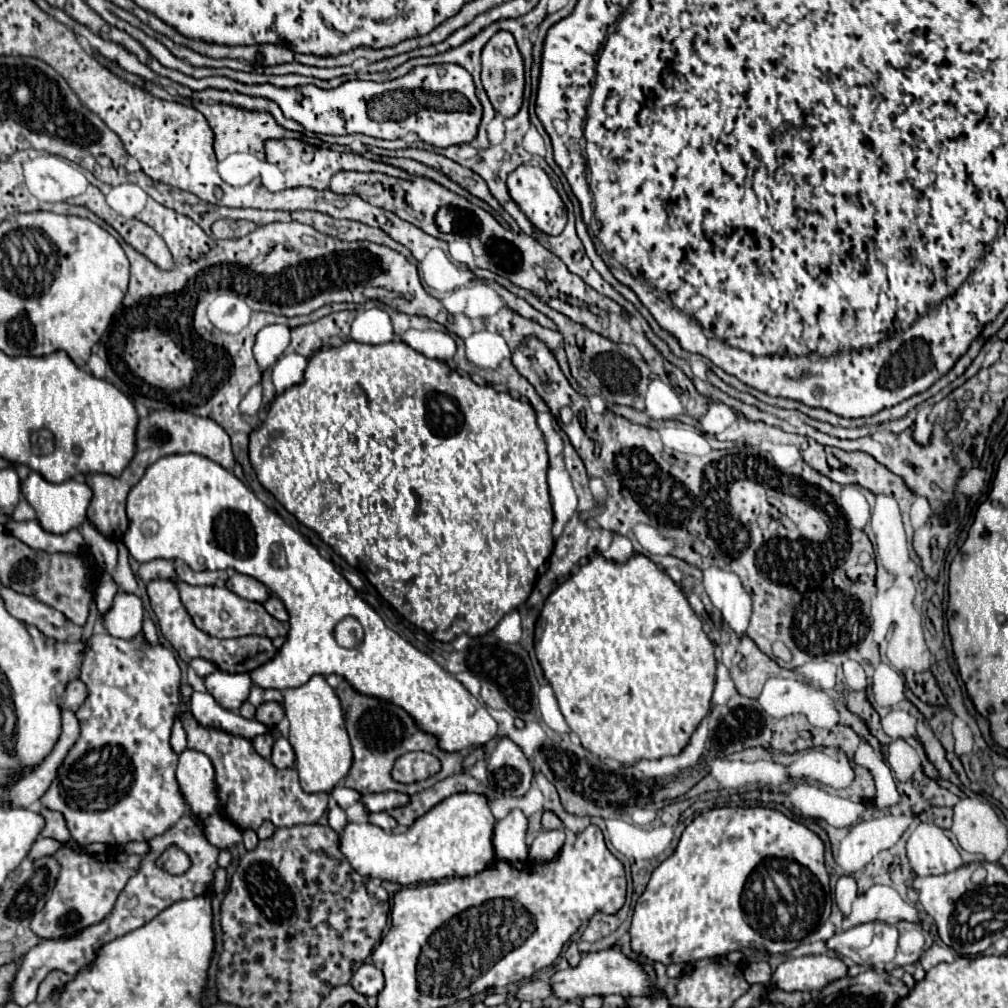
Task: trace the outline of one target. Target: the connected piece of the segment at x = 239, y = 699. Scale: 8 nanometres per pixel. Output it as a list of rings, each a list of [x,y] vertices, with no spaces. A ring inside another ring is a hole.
[[[214,671],[204,679],[208,693],[216,699],[216,703],[228,711],[238,711],[240,705],[248,699],[252,679],[248,673],[226,673],[226,671]]]

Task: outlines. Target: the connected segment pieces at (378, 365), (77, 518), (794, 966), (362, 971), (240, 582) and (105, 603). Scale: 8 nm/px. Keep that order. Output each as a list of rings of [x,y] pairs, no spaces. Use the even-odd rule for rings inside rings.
[[[344,341],[340,347],[322,347],[318,353],[314,353],[310,359],[308,359],[308,367],[304,371],[304,381],[298,383],[298,385],[292,385],[290,389],[282,391],[280,395],[276,395],[274,403],[270,405],[268,409],[268,415],[266,419],[262,421],[262,425],[258,429],[254,429],[250,433],[250,443],[248,443],[248,451],[250,451],[250,463],[256,471],[256,477],[258,481],[262,483],[262,487],[266,491],[270,491],[282,505],[288,513],[292,513],[300,523],[304,523],[306,527],[310,527],[312,531],[316,531],[322,541],[326,541],[350,567],[354,567],[354,563],[360,563],[362,567],[362,573],[364,577],[378,589],[378,593],[404,617],[408,619],[410,623],[414,623],[416,627],[424,629],[426,633],[434,633],[434,639],[438,641],[452,641],[456,639],[458,635],[462,633],[468,633],[470,637],[478,637],[478,635],[484,635],[486,631],[492,631],[498,621],[514,611],[520,603],[524,603],[528,599],[528,595],[532,593],[534,589],[534,583],[536,583],[536,577],[538,577],[538,569],[546,563],[546,559],[550,557],[552,553],[552,547],[554,547],[554,537],[552,537],[552,505],[550,505],[550,497],[548,497],[548,483],[546,483],[546,471],[548,471],[548,453],[546,453],[546,443],[544,443],[544,435],[542,431],[538,429],[536,425],[536,411],[532,409],[532,405],[528,401],[520,401],[520,399],[514,399],[510,393],[506,391],[496,391],[492,385],[476,385],[470,377],[464,377],[460,375],[456,369],[448,367],[444,361],[438,361],[438,359],[428,359],[424,357],[422,353],[414,351],[412,347],[408,347],[404,341],[388,341],[388,343],[382,343],[382,345],[366,345],[366,343],[356,343],[356,341]],[[264,447],[270,447],[272,453],[268,457],[262,457],[262,451]]]
[[[38,473],[28,475],[28,479],[22,483],[22,493],[36,511],[38,523],[50,533],[66,533],[70,529],[80,527],[86,521],[86,509],[92,499],[92,489],[86,483],[74,479],[68,479],[64,483],[50,483]]]
[[[804,955],[788,957],[772,975],[772,983],[782,991],[820,991],[824,985],[846,977],[846,965],[838,957]]]
[[[364,963],[352,977],[352,987],[362,995],[378,995],[384,987],[384,975],[372,963]]]
[[[234,573],[226,587],[230,591],[234,591],[236,595],[244,597],[244,599],[250,599],[250,601],[256,601],[256,603],[264,603],[268,597],[270,597],[270,591],[264,583],[260,583],[258,579],[254,577],[248,577],[248,575],[242,575],[242,573]]]
[[[102,573],[100,579],[98,579],[98,585],[96,585],[96,607],[98,607],[100,617],[112,607],[112,601],[114,601],[116,593],[118,593],[118,589],[116,589],[116,583],[114,583],[112,575]]]

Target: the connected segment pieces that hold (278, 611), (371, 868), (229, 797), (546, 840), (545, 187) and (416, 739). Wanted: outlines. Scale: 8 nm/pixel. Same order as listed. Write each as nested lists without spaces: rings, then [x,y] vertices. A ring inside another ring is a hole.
[[[272,595],[272,597],[264,603],[264,607],[266,607],[266,611],[268,611],[272,617],[276,617],[278,621],[282,621],[282,623],[288,621],[288,611],[286,611],[284,603],[282,603],[276,595]]]
[[[460,793],[444,799],[400,835],[386,833],[372,823],[348,823],[340,837],[340,849],[350,865],[366,877],[378,877],[400,885],[416,885],[434,879],[470,877],[494,863],[494,817],[488,801],[476,793]]]
[[[192,713],[182,717],[188,735],[188,747],[206,753],[216,767],[216,785],[220,797],[220,813],[240,831],[258,829],[262,821],[272,821],[276,827],[292,827],[298,823],[316,823],[328,805],[326,793],[306,793],[300,787],[296,769],[276,769],[268,759],[260,757],[250,739],[228,735],[220,729],[202,727]]]
[[[562,829],[540,831],[540,835],[530,845],[528,859],[530,861],[536,861],[536,863],[544,863],[544,861],[554,859],[554,855],[558,855],[558,851],[562,849],[564,839],[566,839],[566,835],[564,835]]]
[[[520,165],[516,171],[508,175],[508,191],[510,197],[518,203],[518,207],[524,211],[524,215],[530,219],[530,223],[548,235],[560,235],[566,225],[566,207],[554,189],[550,177],[542,167],[534,165]]]
[[[342,681],[336,687],[336,695],[342,703],[342,711],[344,711],[344,721],[346,721],[346,731],[352,743],[352,751],[354,751],[354,761],[350,767],[348,777],[344,779],[344,785],[350,789],[356,789],[362,795],[370,795],[370,793],[382,793],[382,791],[402,791],[408,795],[414,795],[418,791],[424,791],[426,787],[432,787],[434,783],[438,783],[438,779],[446,779],[454,773],[456,763],[460,759],[460,753],[448,753],[442,751],[438,747],[438,739],[426,731],[422,731],[418,727],[418,723],[398,705],[384,701],[384,699],[376,699],[376,697],[368,697],[358,693],[348,681]],[[410,751],[426,751],[436,755],[442,761],[442,769],[426,779],[426,781],[418,781],[418,783],[398,783],[392,779],[390,771],[392,765],[398,757],[402,757],[404,753]]]

